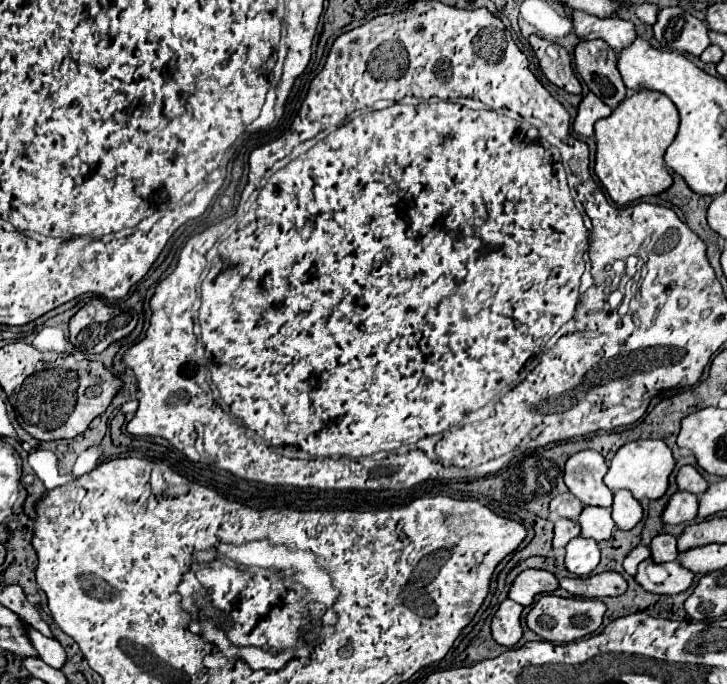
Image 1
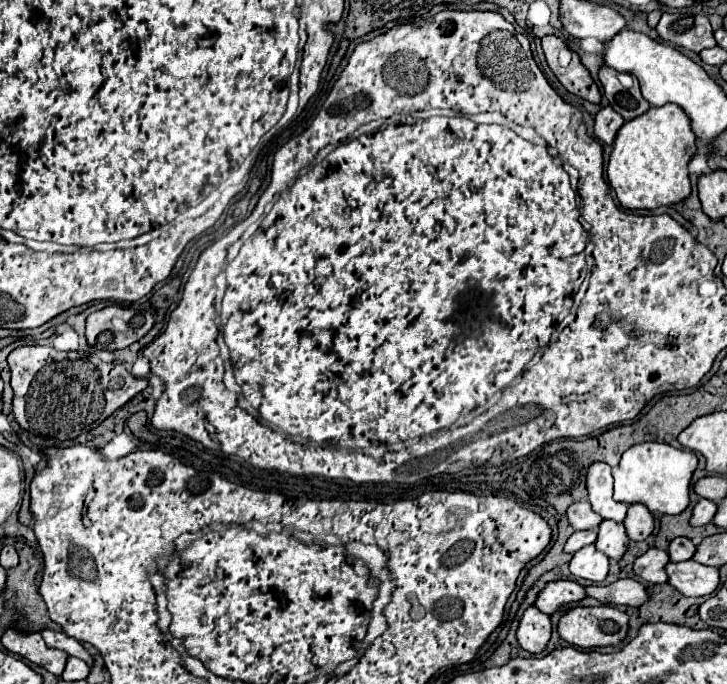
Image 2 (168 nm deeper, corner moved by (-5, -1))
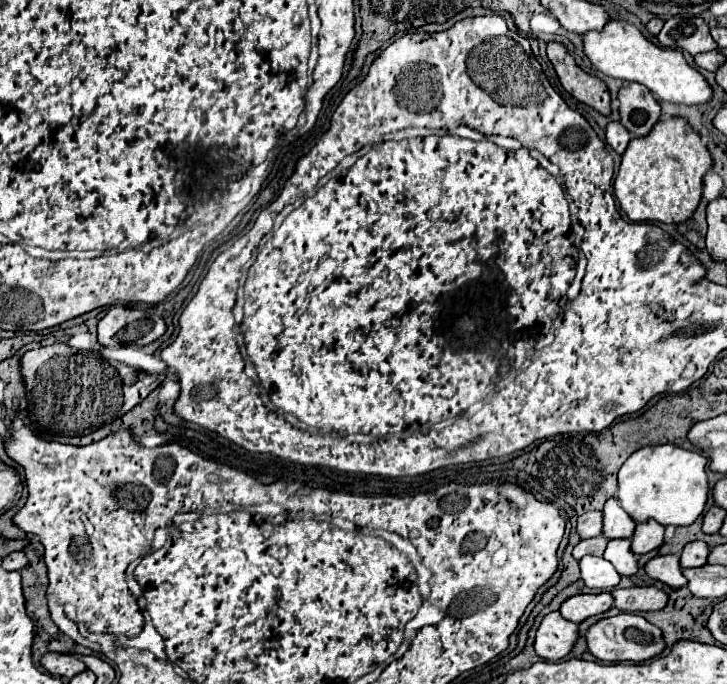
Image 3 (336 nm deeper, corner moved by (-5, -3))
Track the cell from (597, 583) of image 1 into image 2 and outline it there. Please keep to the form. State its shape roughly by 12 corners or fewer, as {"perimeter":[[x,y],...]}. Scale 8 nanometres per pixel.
{"perimeter":[[636,579],[588,585],[604,605],[638,607],[648,599]]}

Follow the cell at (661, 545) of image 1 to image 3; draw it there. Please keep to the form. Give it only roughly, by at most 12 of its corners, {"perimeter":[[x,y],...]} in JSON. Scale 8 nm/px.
{"perimeter":[[692,541],[680,555],[680,565],[704,567],[708,563],[706,543]]}

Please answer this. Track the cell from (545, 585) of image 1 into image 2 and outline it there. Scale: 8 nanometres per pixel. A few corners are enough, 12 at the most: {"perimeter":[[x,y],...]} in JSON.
{"perimeter":[[550,581],[534,607],[550,615],[584,599],[574,581]]}

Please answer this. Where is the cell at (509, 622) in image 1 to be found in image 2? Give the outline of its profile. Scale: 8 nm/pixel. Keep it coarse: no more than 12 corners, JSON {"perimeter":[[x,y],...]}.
{"perimeter":[[528,607],[516,629],[518,645],[540,653],[550,639],[550,617]]}

